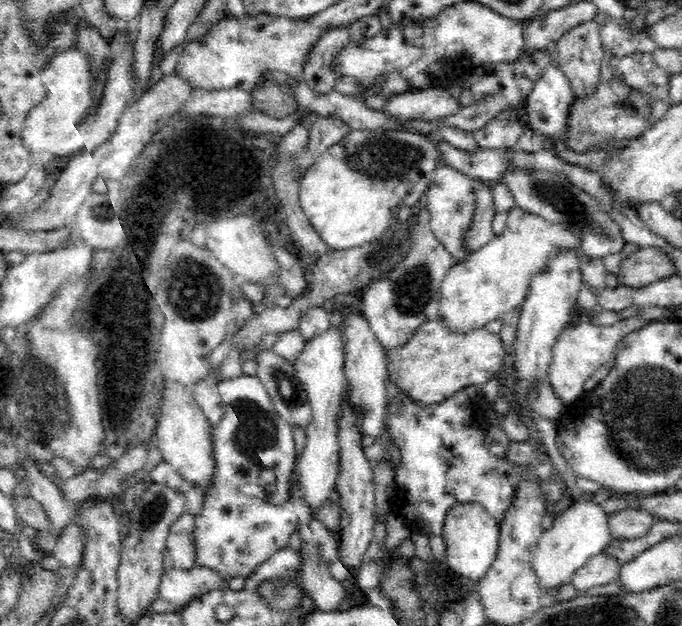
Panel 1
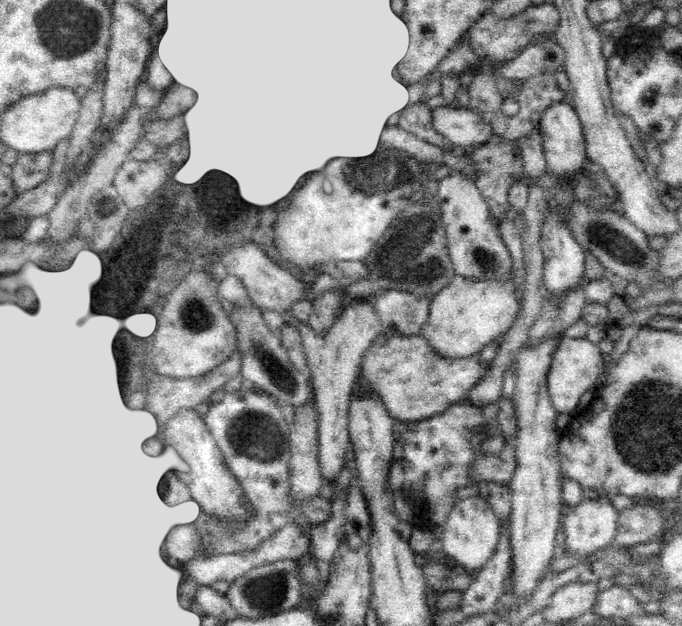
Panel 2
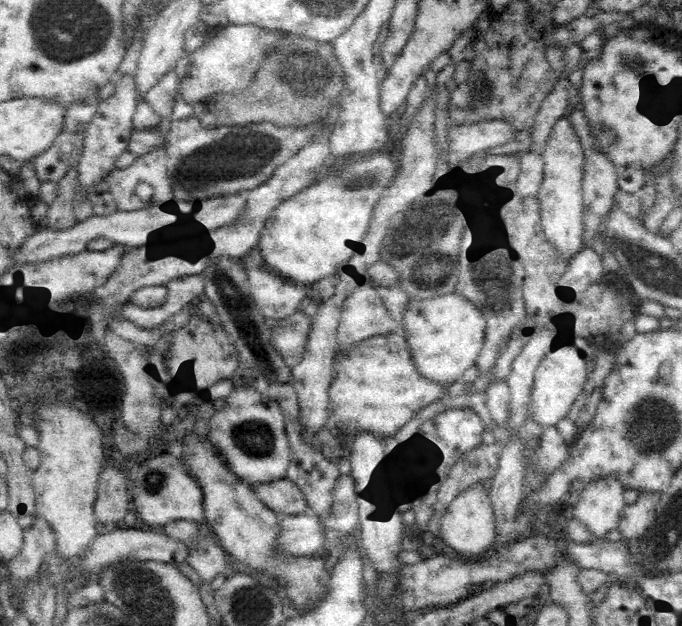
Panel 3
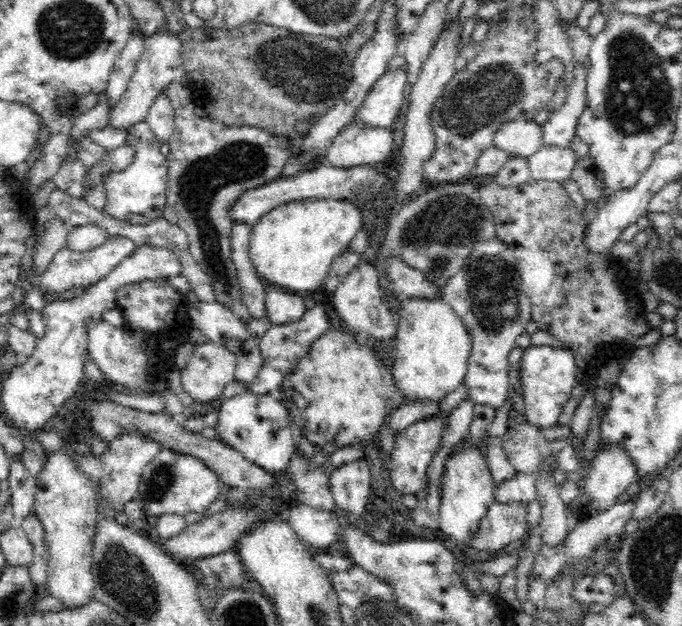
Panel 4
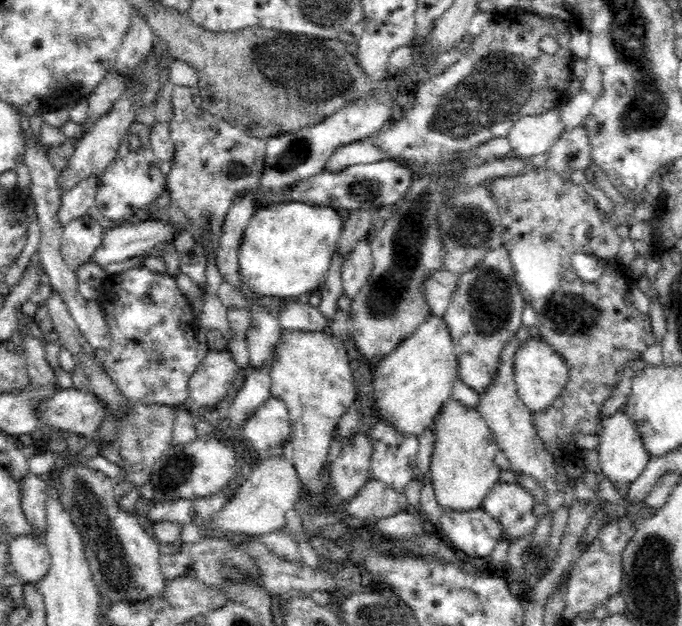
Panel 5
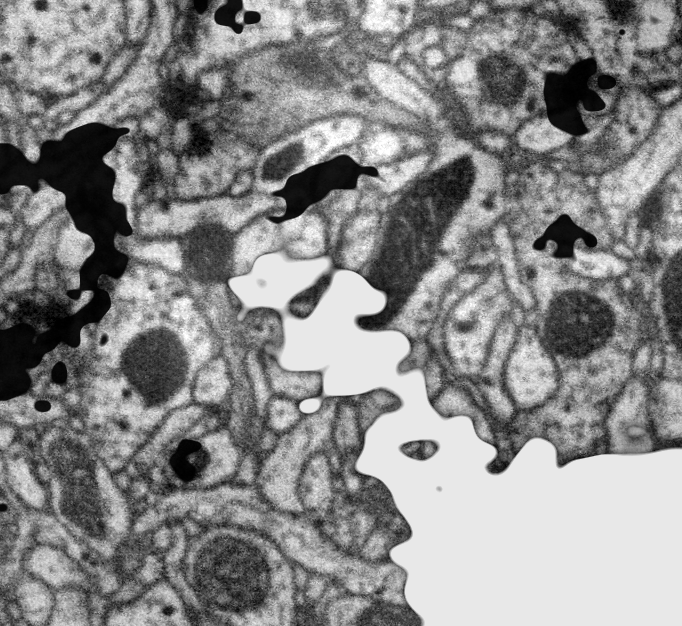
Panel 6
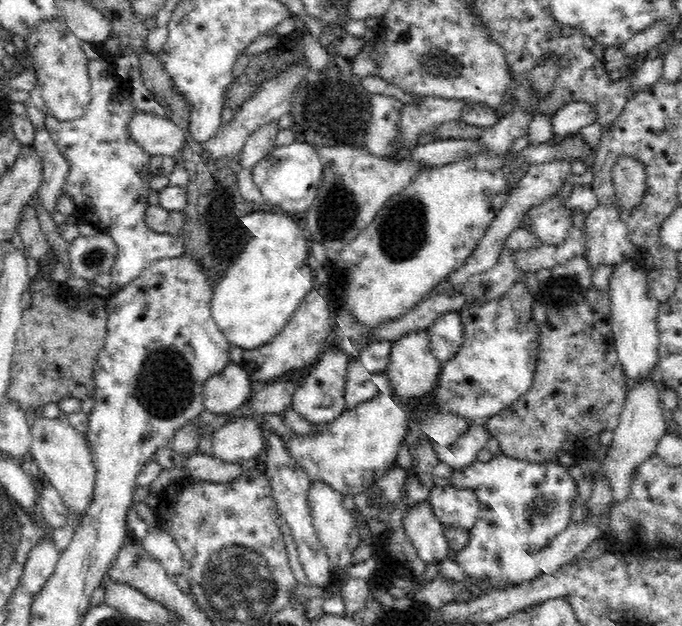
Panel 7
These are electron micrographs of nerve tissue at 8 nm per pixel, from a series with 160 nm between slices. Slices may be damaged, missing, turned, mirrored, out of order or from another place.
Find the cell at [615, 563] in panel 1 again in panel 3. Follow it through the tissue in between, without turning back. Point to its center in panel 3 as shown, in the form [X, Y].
[553, 621]

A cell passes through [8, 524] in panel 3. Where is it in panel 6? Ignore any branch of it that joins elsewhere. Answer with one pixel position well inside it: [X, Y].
[53, 567]

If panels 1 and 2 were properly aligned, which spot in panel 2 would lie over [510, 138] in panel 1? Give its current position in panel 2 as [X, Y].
[516, 147]

